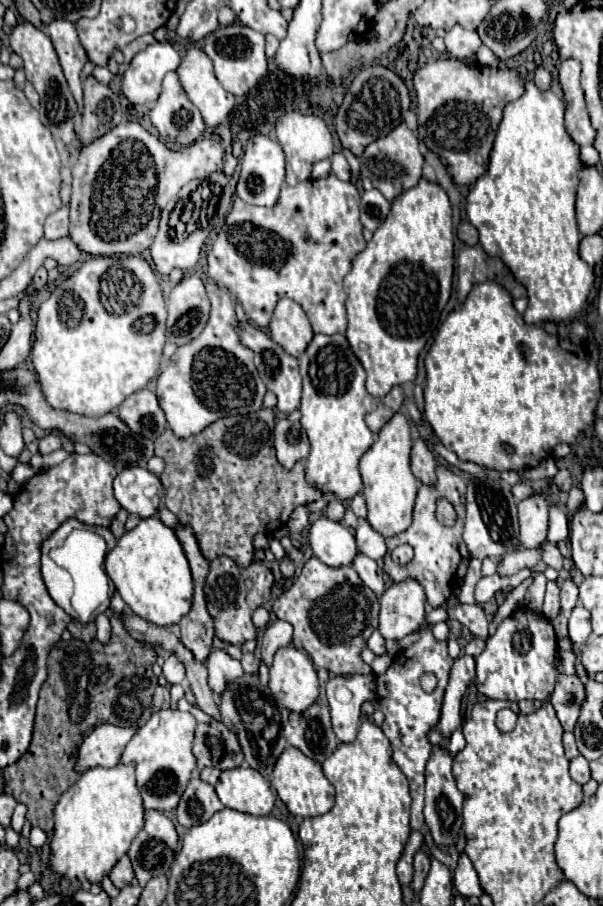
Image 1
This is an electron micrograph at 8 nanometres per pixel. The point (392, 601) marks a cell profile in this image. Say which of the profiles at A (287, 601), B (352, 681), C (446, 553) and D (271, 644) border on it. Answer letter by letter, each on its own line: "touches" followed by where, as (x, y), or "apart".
A: touches (378, 612)
B: apart
C: touches (421, 586)
D: apart

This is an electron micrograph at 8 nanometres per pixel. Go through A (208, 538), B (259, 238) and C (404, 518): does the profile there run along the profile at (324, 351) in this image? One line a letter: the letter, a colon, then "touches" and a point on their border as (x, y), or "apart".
A: touches (310, 482)
B: touches (330, 334)
C: touches (359, 463)

